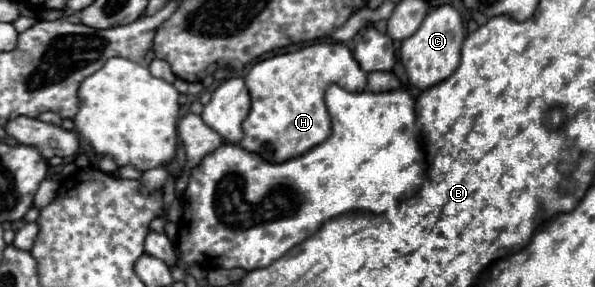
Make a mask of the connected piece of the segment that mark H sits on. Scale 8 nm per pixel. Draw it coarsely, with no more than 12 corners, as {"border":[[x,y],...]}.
{"border":[[345,44],[257,62],[239,146],[271,164],[329,138],[327,86],[363,92]]}

